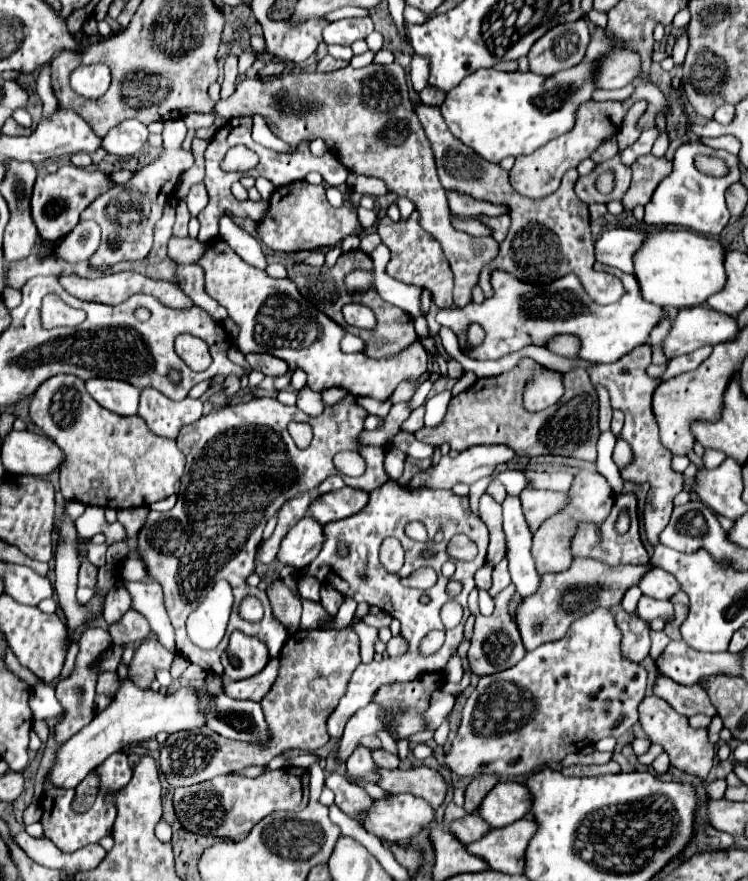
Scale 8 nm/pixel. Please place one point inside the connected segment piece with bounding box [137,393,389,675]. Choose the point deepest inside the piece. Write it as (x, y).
(242, 467)

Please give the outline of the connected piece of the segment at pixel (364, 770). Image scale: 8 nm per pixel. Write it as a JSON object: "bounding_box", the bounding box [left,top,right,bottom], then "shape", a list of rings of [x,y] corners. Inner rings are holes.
{"bounding_box":[347,745,379,785],"shape":[[[357,745],[357,749],[353,751],[353,755],[347,759],[347,775],[357,779],[357,781],[367,781],[377,785],[379,783],[379,773],[377,773],[377,765],[371,757],[371,749],[365,749],[363,745]]]}

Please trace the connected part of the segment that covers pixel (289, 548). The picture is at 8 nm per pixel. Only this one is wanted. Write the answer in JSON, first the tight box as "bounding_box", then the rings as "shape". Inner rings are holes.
{"bounding_box":[277,517,325,569],"shape":[[[303,517],[283,539],[281,551],[277,559],[285,565],[291,565],[295,569],[303,569],[317,557],[317,553],[323,549],[325,533],[323,525],[317,525],[313,517]]]}

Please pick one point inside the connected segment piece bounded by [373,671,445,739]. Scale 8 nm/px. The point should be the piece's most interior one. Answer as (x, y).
(406, 702)

